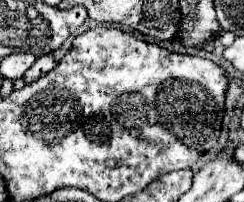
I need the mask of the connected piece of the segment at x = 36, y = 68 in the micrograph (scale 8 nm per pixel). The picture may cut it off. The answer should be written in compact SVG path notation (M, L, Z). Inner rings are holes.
M42 55L42 57L38 57L36 63L24 73L24 81L26 81L26 83L32 83L34 79L38 79L38 77L44 75L46 71L50 71L54 65L56 65L56 61L54 61L52 55Z

